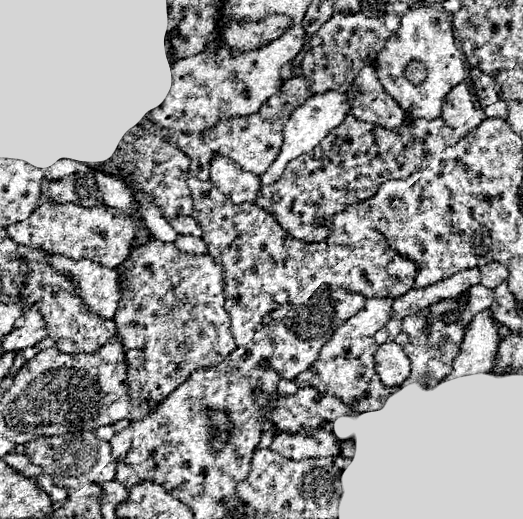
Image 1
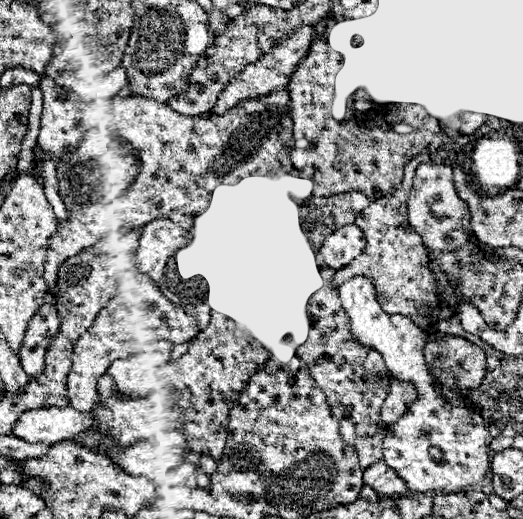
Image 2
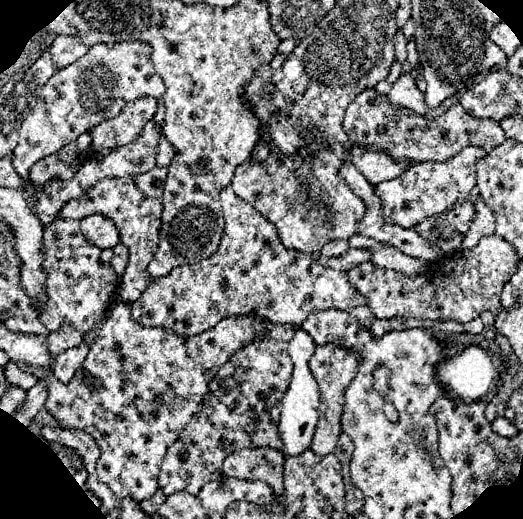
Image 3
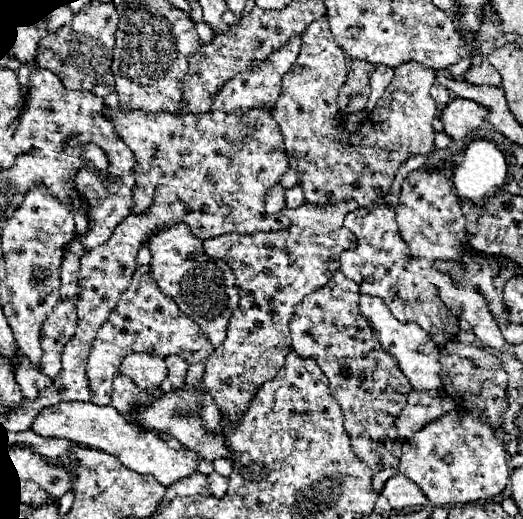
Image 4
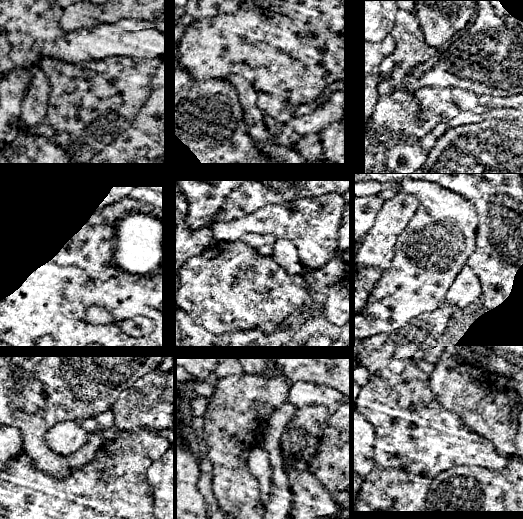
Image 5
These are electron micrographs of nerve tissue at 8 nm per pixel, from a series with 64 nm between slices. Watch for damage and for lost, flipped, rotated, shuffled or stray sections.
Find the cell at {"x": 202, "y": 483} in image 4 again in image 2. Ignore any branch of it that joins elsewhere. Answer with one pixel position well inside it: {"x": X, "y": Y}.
{"x": 186, "y": 475}

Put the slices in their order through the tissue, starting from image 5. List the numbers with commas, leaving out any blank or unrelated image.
5, 3, 1, 4, 2

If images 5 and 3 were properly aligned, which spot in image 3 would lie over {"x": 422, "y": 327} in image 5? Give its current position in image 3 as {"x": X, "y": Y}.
{"x": 21, "y": 100}

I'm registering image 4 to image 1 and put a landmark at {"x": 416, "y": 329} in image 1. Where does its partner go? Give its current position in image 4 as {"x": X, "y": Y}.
{"x": 176, "y": 396}

